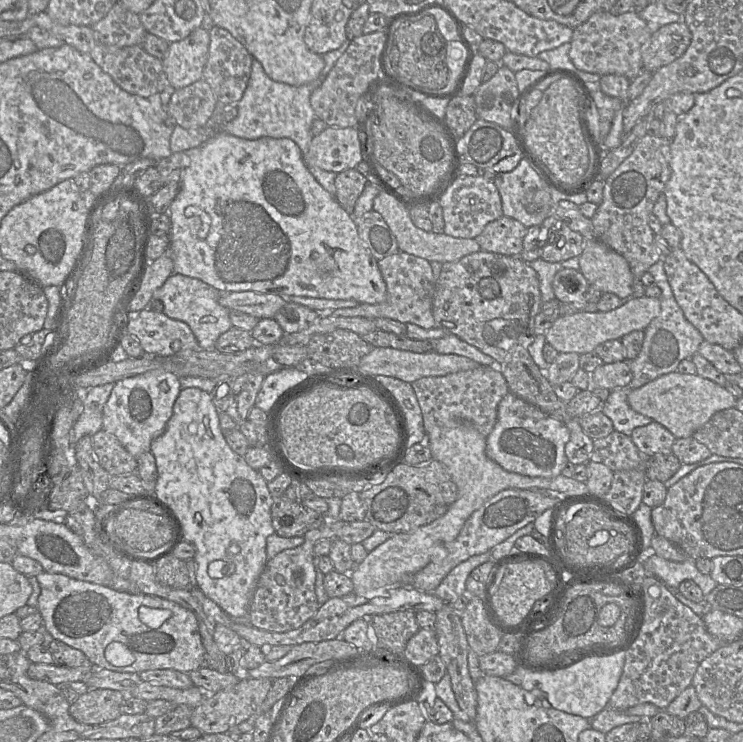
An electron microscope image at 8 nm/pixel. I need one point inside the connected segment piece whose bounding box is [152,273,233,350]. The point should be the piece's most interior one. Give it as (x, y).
(187, 299)

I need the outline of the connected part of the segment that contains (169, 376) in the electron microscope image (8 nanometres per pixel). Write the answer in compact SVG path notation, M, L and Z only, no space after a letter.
M151 370L119 380L103 407L102 429L115 435L127 451L138 458L150 451L152 441L164 432L180 391L179 377L168 371Z

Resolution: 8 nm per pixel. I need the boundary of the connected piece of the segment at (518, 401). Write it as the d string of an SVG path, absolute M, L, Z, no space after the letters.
M509 392L500 401L497 421L486 437L486 454L508 472L554 478L568 462L565 445L569 439L570 432L565 423Z

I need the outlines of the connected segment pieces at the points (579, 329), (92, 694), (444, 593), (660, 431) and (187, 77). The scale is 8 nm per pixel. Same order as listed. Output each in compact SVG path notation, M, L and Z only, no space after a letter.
M642 296L630 297L624 304L609 312L577 311L571 315L559 316L545 332L546 342L559 353L575 352L579 355L593 352L601 343L621 339L624 335L642 330L661 312L660 299Z
M89 689L70 704L70 714L79 723L102 724L122 714L126 695L111 689Z
M490 551L474 555L456 566L435 589L434 594L445 601L453 604L466 592L466 580L470 573L479 565L491 560Z
M656 421L634 428L631 439L636 447L648 457L672 453L672 445L676 440L668 429Z
M202 27L193 30L186 38L169 44L166 55L161 59L169 85L180 89L202 78L208 59L209 44L209 32Z

